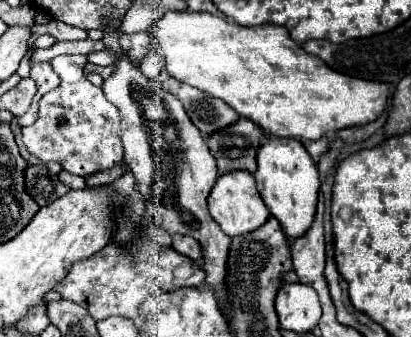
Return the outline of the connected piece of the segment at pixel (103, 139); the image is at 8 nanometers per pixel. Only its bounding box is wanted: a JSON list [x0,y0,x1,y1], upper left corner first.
[22,55,122,175]

